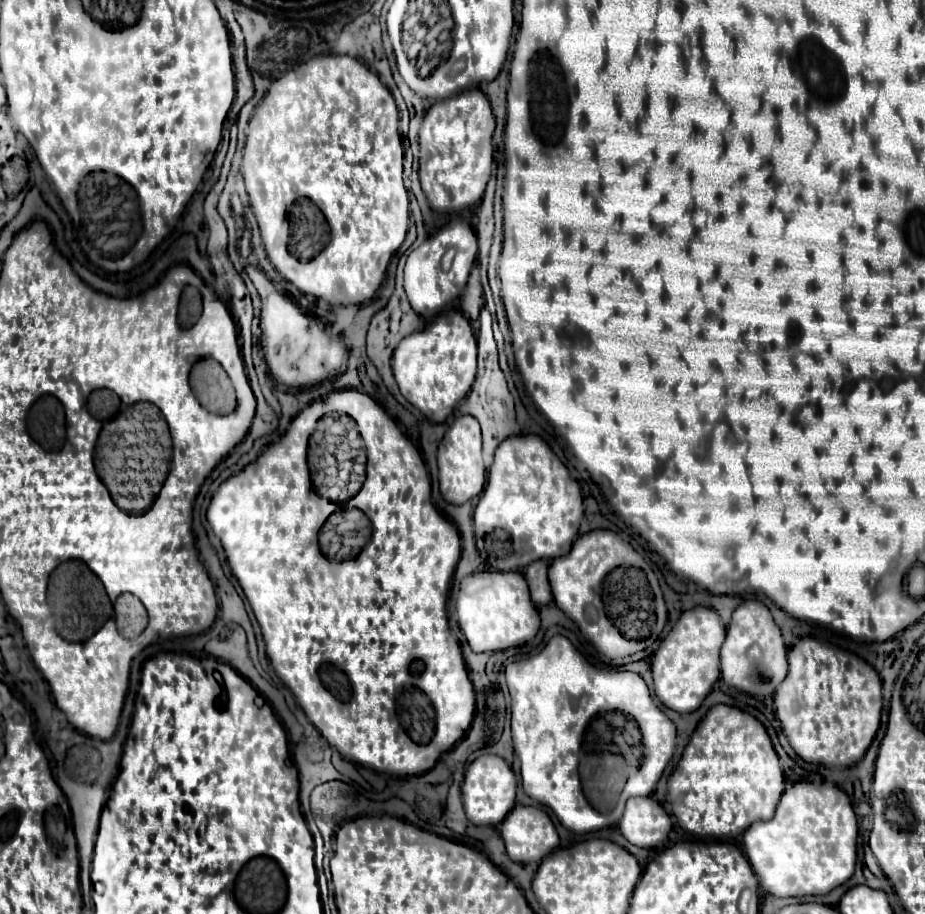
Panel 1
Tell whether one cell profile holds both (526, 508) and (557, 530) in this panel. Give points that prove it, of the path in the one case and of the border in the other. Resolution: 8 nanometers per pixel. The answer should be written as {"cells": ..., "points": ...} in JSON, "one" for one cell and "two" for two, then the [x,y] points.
{"cells":"one","points":[[550,516]]}

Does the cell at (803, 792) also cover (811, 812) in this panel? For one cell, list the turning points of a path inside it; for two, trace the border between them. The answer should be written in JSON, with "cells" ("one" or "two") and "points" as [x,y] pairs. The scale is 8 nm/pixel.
{"cells":"one","points":[[806,813]]}

